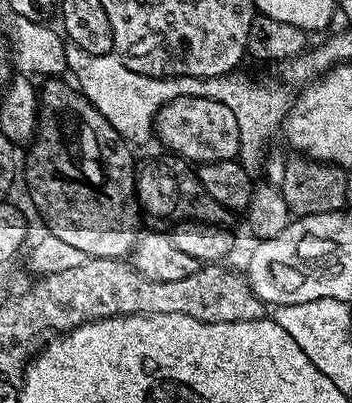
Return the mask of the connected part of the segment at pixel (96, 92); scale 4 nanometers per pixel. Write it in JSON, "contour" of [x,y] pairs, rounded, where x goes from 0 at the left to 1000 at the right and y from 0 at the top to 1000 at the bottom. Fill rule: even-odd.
{"contour":[[[190,112],[188,169],[205,186],[219,221],[247,243],[330,318],[344,342],[372,357],[415,352],[432,342],[438,295],[449,275],[503,243],[588,243],[636,258],[636,268],[670,288],[670,308],[682,318],[682,357],[676,360],[673,400],[716,437],[730,434],[733,409],[756,392],[756,350],[767,330],[784,323],[795,295],[818,270],[818,241],[778,213],[741,213],[733,203],[707,203],[685,194],[685,181],[656,179],[625,194],[435,194],[398,179],[375,179],[332,134],[253,134],[222,114]]]}

